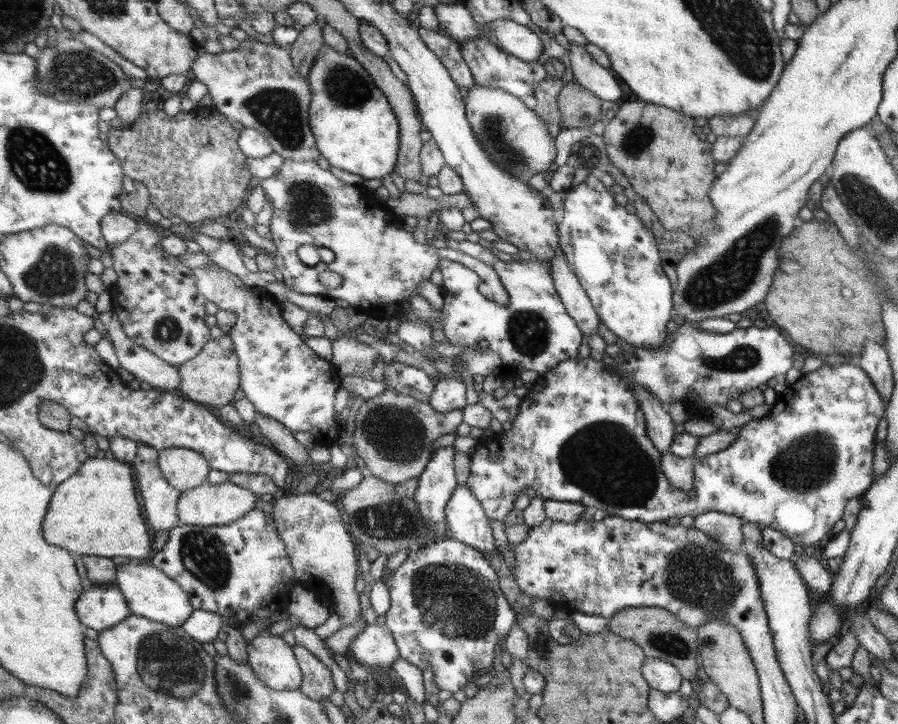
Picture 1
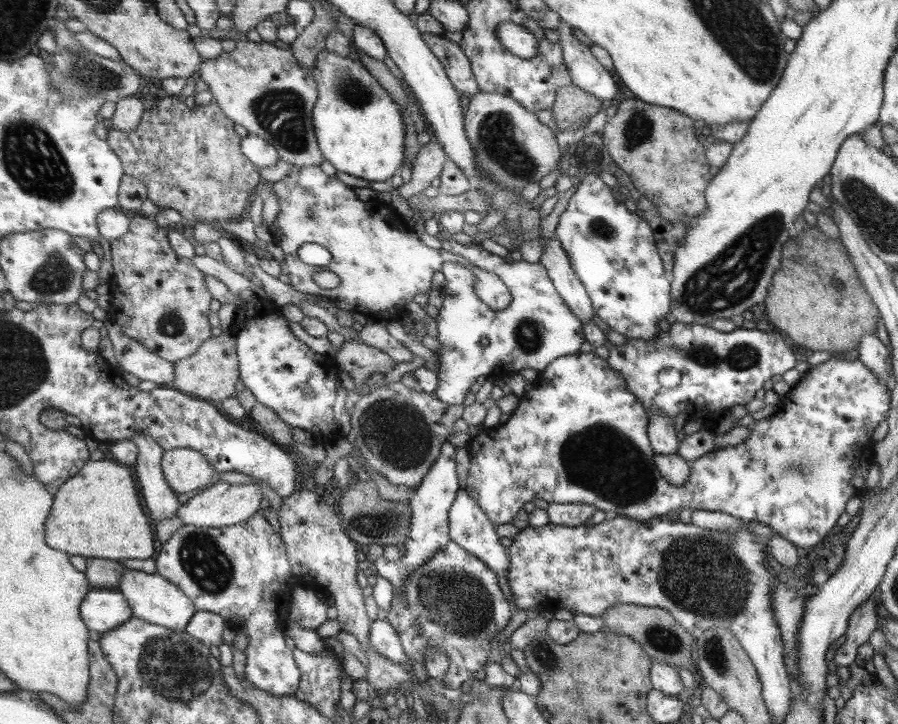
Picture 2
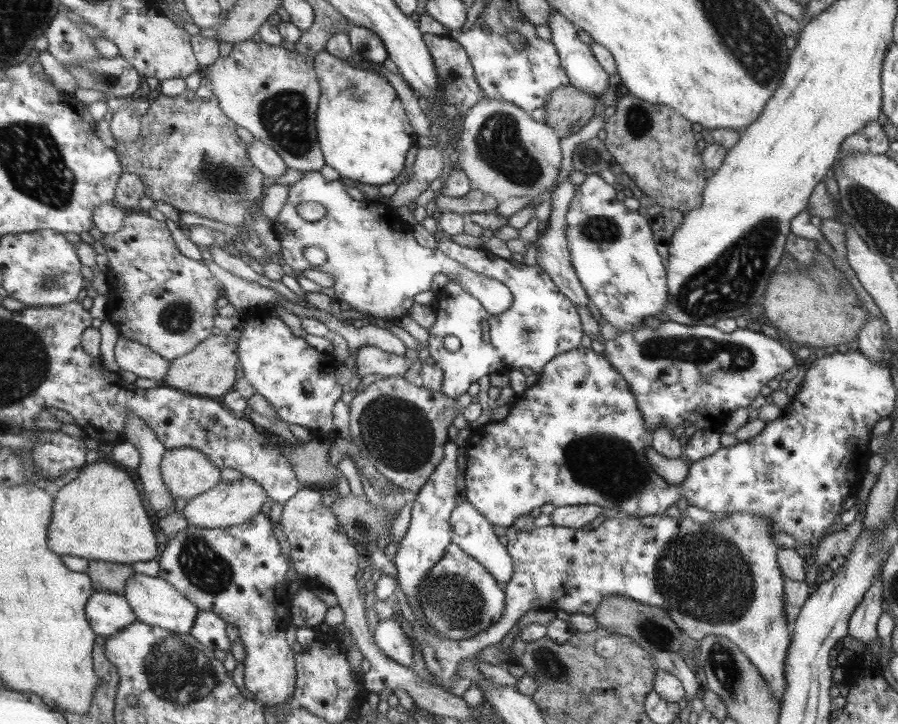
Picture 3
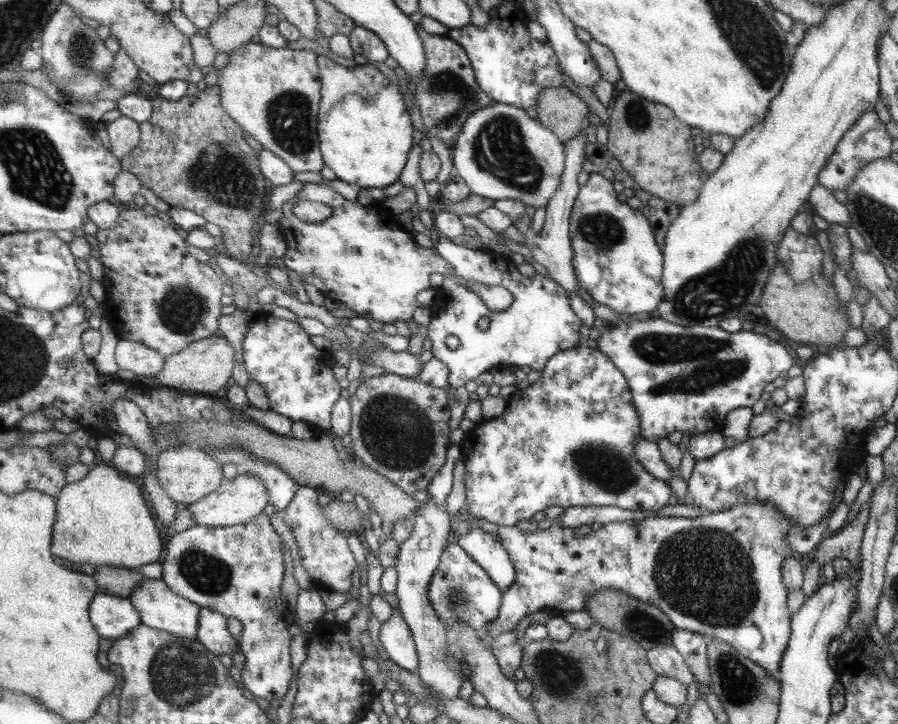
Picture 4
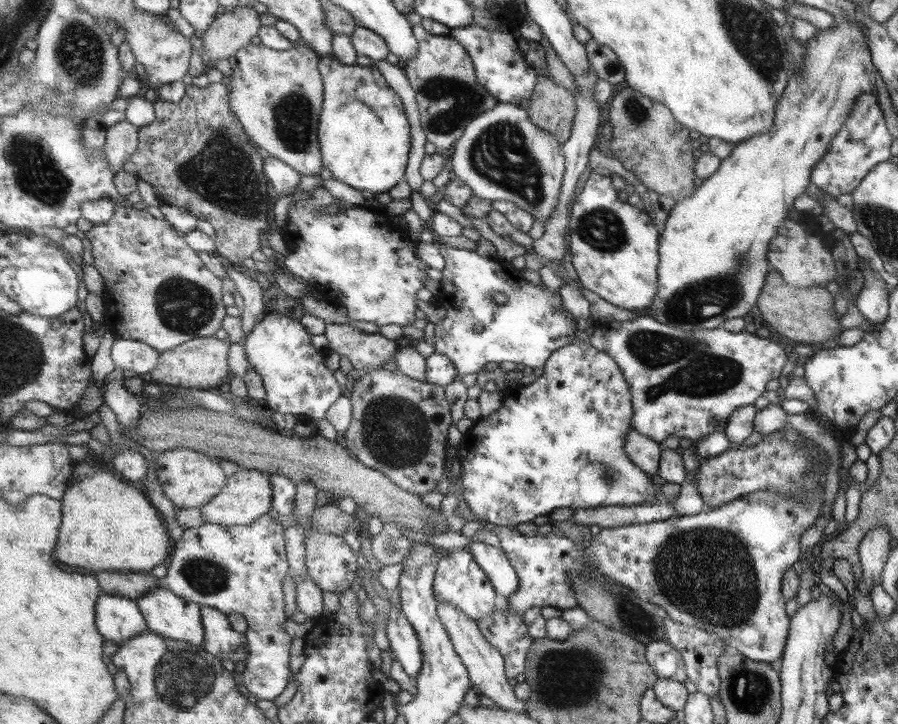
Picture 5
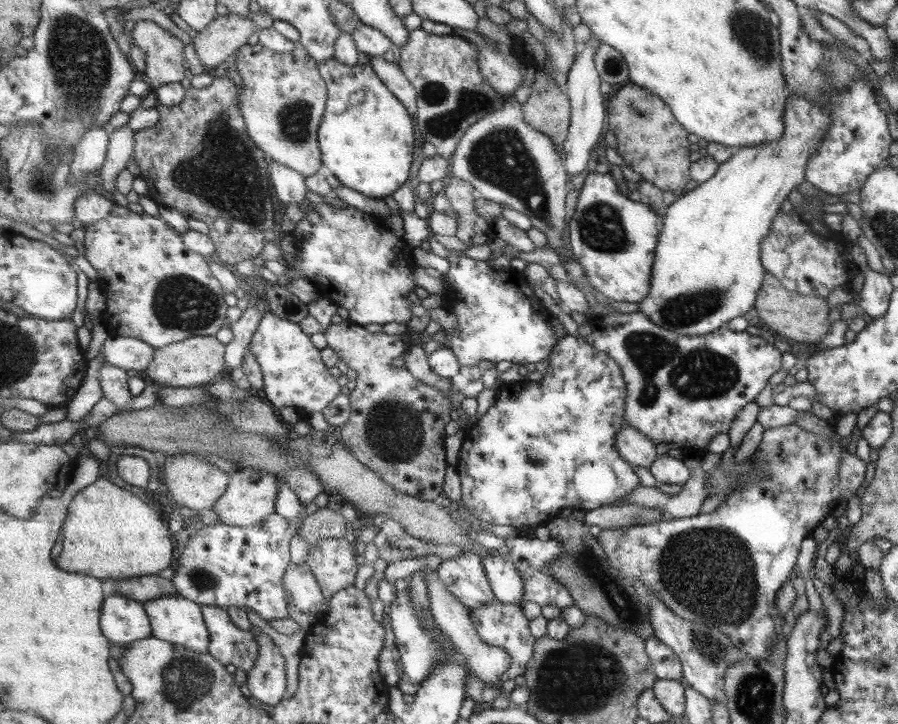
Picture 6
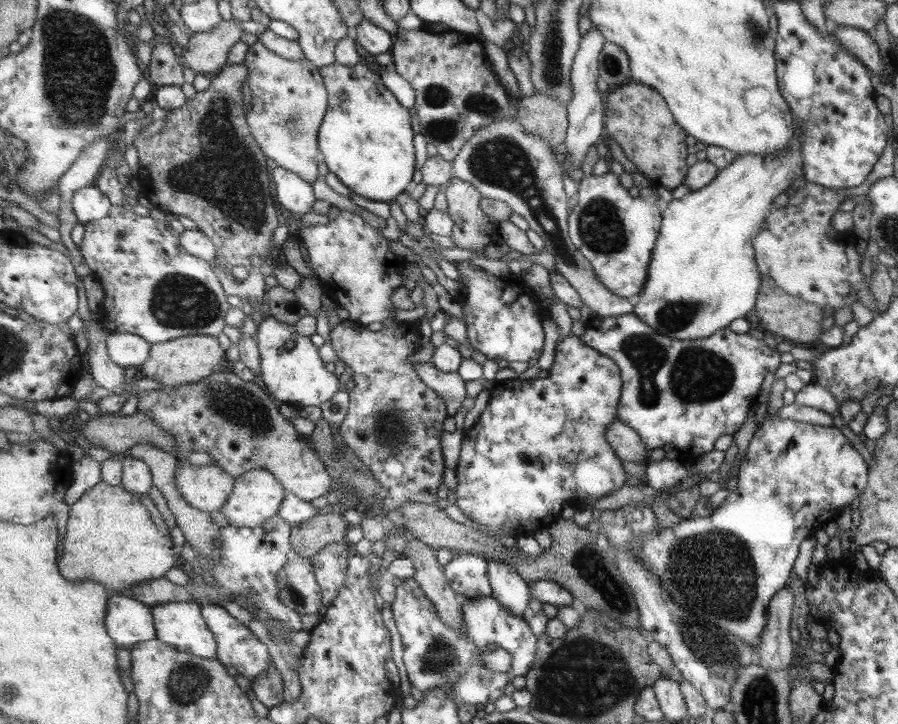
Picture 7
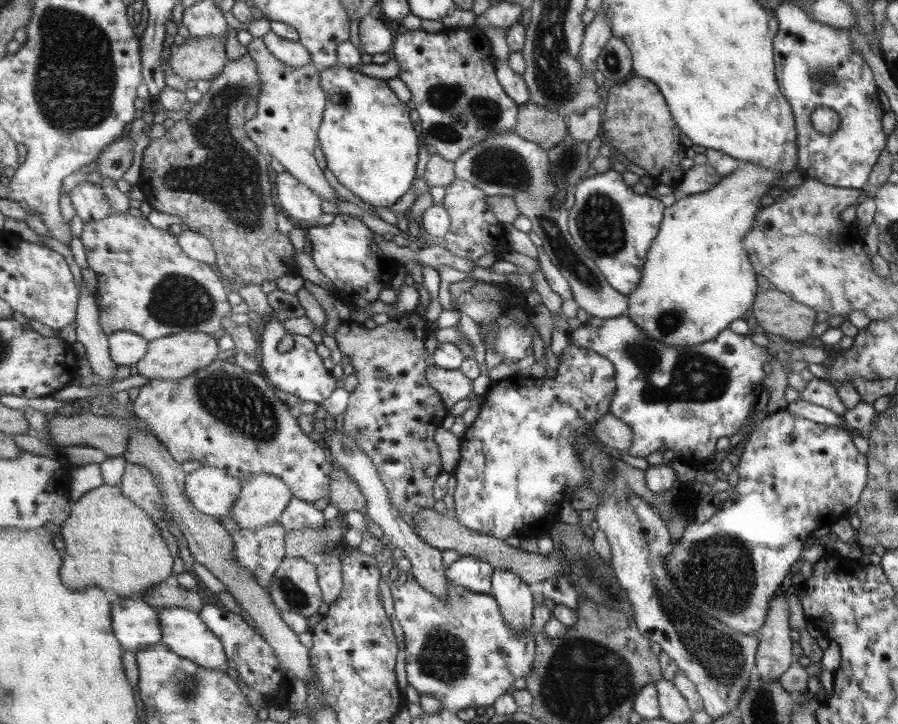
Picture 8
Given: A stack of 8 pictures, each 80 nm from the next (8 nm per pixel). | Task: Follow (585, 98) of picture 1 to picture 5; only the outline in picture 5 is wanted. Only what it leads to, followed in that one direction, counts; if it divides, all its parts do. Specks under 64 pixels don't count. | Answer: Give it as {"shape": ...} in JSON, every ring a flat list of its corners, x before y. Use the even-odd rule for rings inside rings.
{"shape":[[538,76,538,82,528,102,527,113,537,128,545,129,547,132,552,133,554,137,557,137,558,141,564,143,572,132,572,123,576,116,576,98,571,91,561,85,556,85,551,79]]}

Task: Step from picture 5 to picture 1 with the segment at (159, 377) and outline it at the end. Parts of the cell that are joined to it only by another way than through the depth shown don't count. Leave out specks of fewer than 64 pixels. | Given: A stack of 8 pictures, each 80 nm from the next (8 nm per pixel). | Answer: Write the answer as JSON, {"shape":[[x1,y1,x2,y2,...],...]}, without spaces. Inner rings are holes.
{"shape":[[227,333,211,339,196,358,182,364,179,369,182,383,178,393,183,397,213,410,219,410,234,403,240,386,240,358,236,353,233,339]]}

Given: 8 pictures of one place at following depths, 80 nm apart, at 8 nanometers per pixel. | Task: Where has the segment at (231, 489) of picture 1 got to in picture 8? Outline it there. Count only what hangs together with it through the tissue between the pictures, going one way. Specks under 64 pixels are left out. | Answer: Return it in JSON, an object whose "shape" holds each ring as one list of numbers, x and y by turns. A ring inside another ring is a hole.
{"shape":[[257,472,243,479,239,500,230,516,241,529,258,529,279,519,292,498,292,491,280,478]]}

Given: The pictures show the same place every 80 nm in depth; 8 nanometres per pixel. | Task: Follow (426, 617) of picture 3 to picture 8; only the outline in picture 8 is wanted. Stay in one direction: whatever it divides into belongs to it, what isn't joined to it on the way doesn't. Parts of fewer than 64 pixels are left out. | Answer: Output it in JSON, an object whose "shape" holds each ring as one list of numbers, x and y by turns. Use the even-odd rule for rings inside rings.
{"shape":[[459,556,445,567,450,584,461,585,469,592,490,594,493,566,477,557]]}

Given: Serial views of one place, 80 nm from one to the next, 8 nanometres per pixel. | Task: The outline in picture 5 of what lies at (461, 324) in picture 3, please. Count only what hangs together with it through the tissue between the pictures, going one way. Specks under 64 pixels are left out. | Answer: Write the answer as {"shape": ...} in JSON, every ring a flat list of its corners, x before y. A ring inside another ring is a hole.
{"shape":[[439,244,438,249,444,267,434,305,443,308,445,316,433,326,432,343,434,352,451,361,455,379,476,374,487,362,522,363,532,369,543,367,554,350,576,338,575,318,563,308,558,291,527,281,521,270,503,259,481,257,475,251,450,245],[493,293,503,293,505,304,495,304]]}

